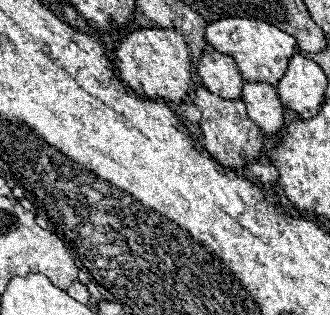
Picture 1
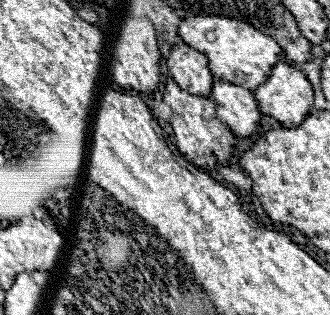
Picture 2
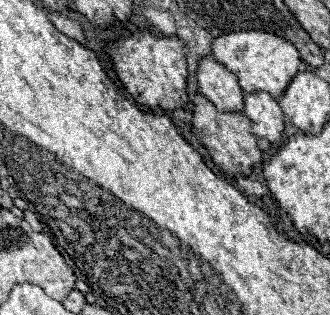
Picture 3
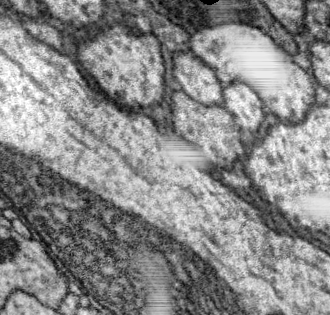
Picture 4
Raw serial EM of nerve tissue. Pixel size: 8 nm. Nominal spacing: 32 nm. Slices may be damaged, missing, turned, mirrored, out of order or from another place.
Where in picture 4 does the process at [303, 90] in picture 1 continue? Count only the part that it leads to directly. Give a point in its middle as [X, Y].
[287, 92]

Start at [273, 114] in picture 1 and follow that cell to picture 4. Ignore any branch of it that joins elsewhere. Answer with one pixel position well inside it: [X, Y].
[247, 107]

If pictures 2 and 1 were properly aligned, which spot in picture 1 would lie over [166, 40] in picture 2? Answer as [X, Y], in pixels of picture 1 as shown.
[193, 44]

